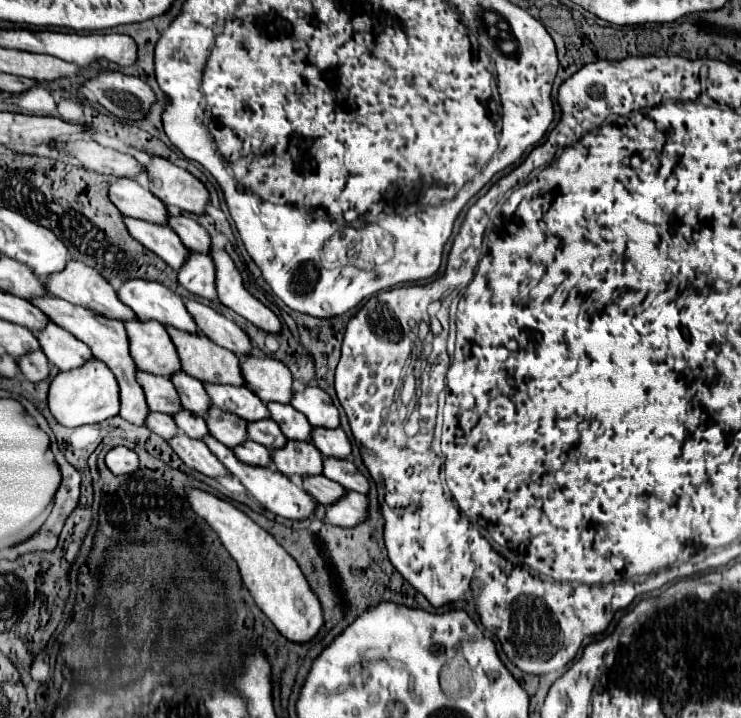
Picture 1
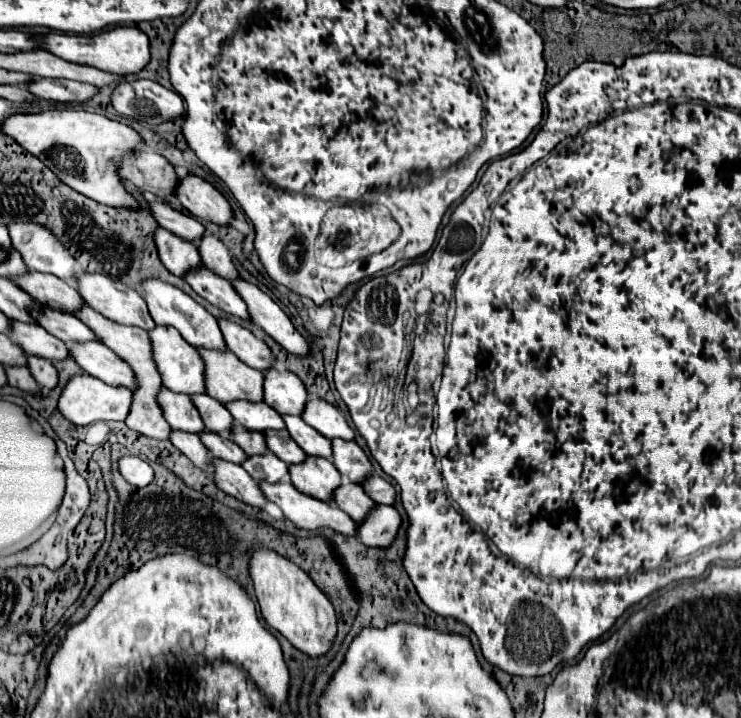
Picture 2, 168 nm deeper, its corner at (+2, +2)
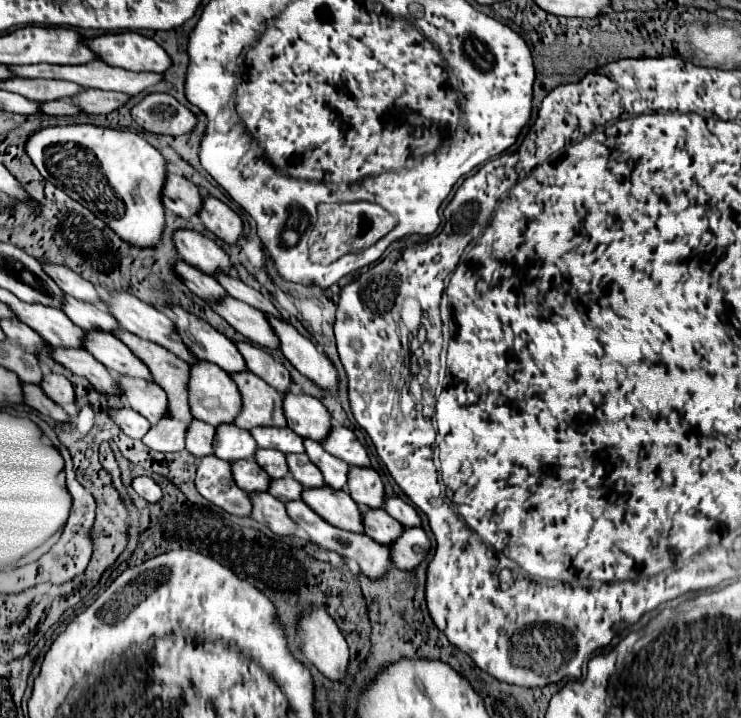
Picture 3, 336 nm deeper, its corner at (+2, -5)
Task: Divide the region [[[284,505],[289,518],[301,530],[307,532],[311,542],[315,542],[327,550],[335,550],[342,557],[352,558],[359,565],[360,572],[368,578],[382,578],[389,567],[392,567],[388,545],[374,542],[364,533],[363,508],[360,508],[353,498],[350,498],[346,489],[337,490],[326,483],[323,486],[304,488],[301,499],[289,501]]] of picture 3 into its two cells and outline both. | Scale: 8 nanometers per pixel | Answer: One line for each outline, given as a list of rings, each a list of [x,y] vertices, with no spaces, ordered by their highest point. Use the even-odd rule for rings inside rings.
[[[324,483],[323,486],[304,488],[301,499],[328,524],[333,524],[341,530],[364,533],[363,508],[350,498],[346,489],[337,490]]]
[[[302,499],[289,501],[284,503],[284,505],[289,518],[291,518],[301,530],[307,532],[307,536],[311,538],[311,542],[315,542],[315,544],[319,544],[319,546],[323,546],[323,548],[327,548],[327,550],[335,550],[335,552],[342,557],[352,558],[352,560],[359,565],[359,569],[361,569],[360,572],[365,574],[368,578],[382,578],[382,575],[386,574],[389,567],[392,567],[388,545],[374,542],[365,533],[353,533],[348,530],[341,530],[341,528],[337,528],[333,526],[333,524],[328,524],[326,520],[317,515],[317,512],[309,509],[309,506],[306,506],[305,502],[302,502]]]

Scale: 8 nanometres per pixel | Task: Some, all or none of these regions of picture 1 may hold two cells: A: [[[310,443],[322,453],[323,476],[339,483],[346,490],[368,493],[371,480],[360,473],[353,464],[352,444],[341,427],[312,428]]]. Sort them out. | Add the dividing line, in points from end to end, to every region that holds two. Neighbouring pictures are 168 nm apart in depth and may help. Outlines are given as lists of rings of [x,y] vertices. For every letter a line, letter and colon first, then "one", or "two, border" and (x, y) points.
A: two, border (323, 456), (337, 457), (350, 457)

